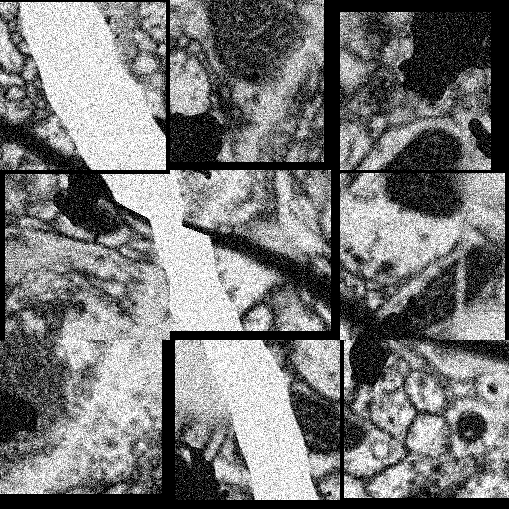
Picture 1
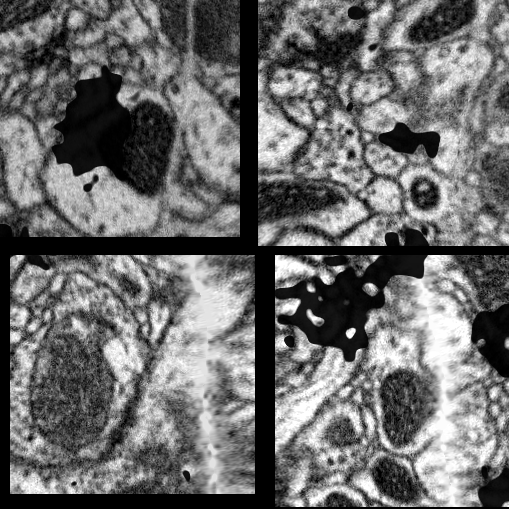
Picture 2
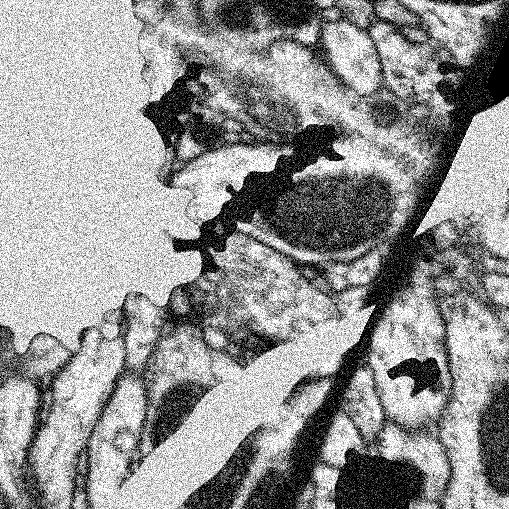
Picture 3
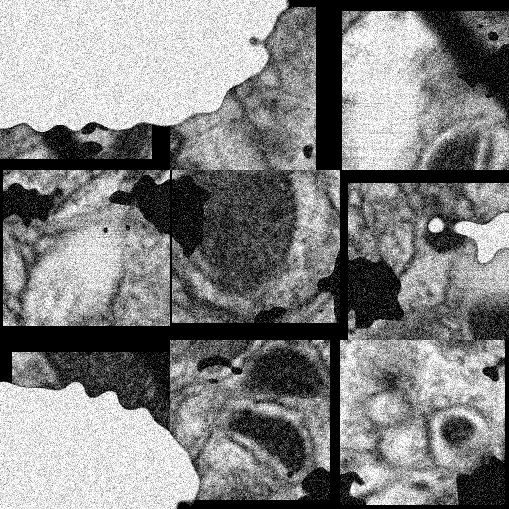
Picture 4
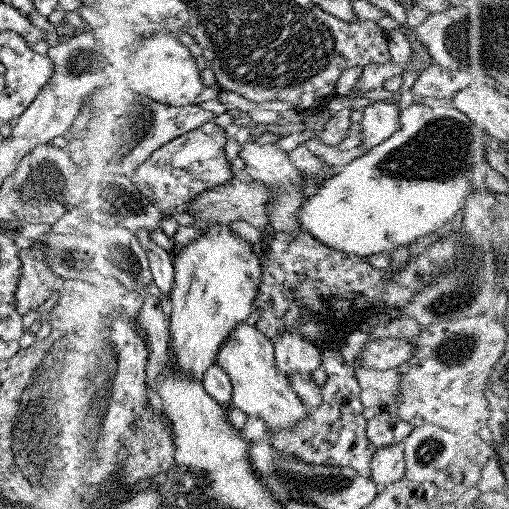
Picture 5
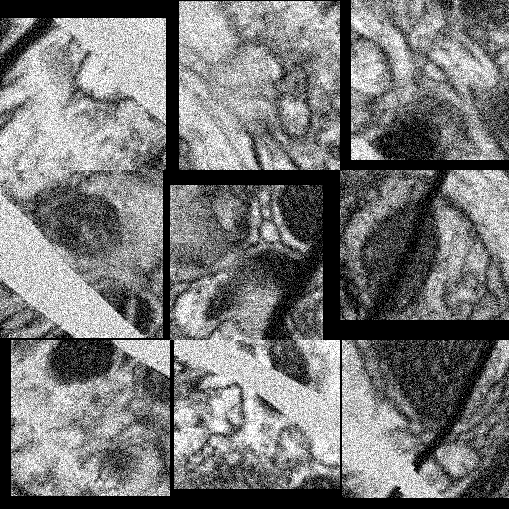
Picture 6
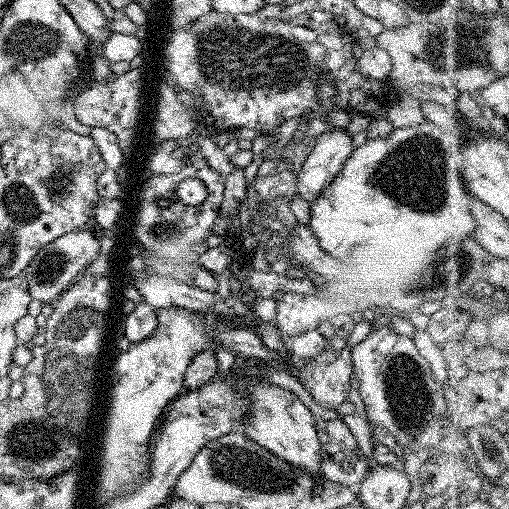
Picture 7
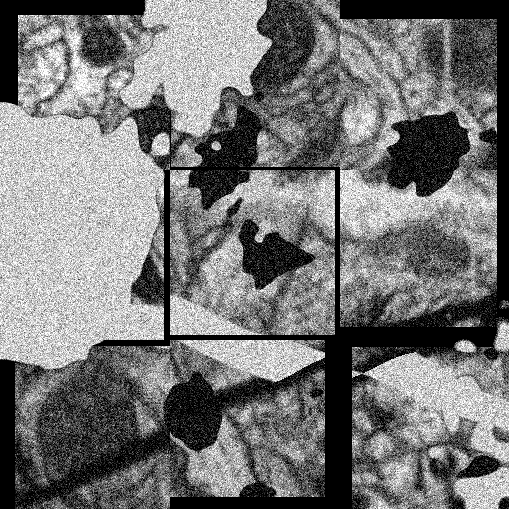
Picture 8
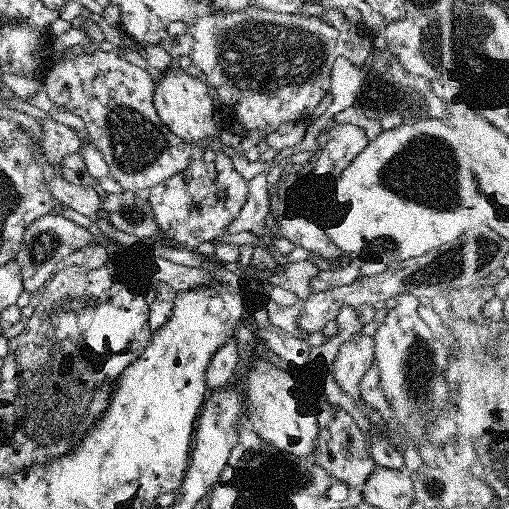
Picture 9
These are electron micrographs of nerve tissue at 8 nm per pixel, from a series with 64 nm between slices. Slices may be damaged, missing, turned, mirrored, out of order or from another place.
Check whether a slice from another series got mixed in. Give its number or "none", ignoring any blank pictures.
3

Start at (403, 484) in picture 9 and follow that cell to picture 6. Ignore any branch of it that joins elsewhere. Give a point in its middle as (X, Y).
(30, 461)

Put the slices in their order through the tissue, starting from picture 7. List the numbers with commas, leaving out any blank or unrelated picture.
7, 9, 1, 2, 5, 4, 8, 6

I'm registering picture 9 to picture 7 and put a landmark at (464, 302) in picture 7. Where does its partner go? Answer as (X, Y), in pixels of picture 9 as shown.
(479, 284)

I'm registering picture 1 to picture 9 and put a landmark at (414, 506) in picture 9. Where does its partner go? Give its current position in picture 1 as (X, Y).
(454, 453)

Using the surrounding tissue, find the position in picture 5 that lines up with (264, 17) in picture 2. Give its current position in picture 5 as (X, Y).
(256, 258)

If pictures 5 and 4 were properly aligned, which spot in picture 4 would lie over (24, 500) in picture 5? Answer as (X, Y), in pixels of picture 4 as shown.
(210, 299)

